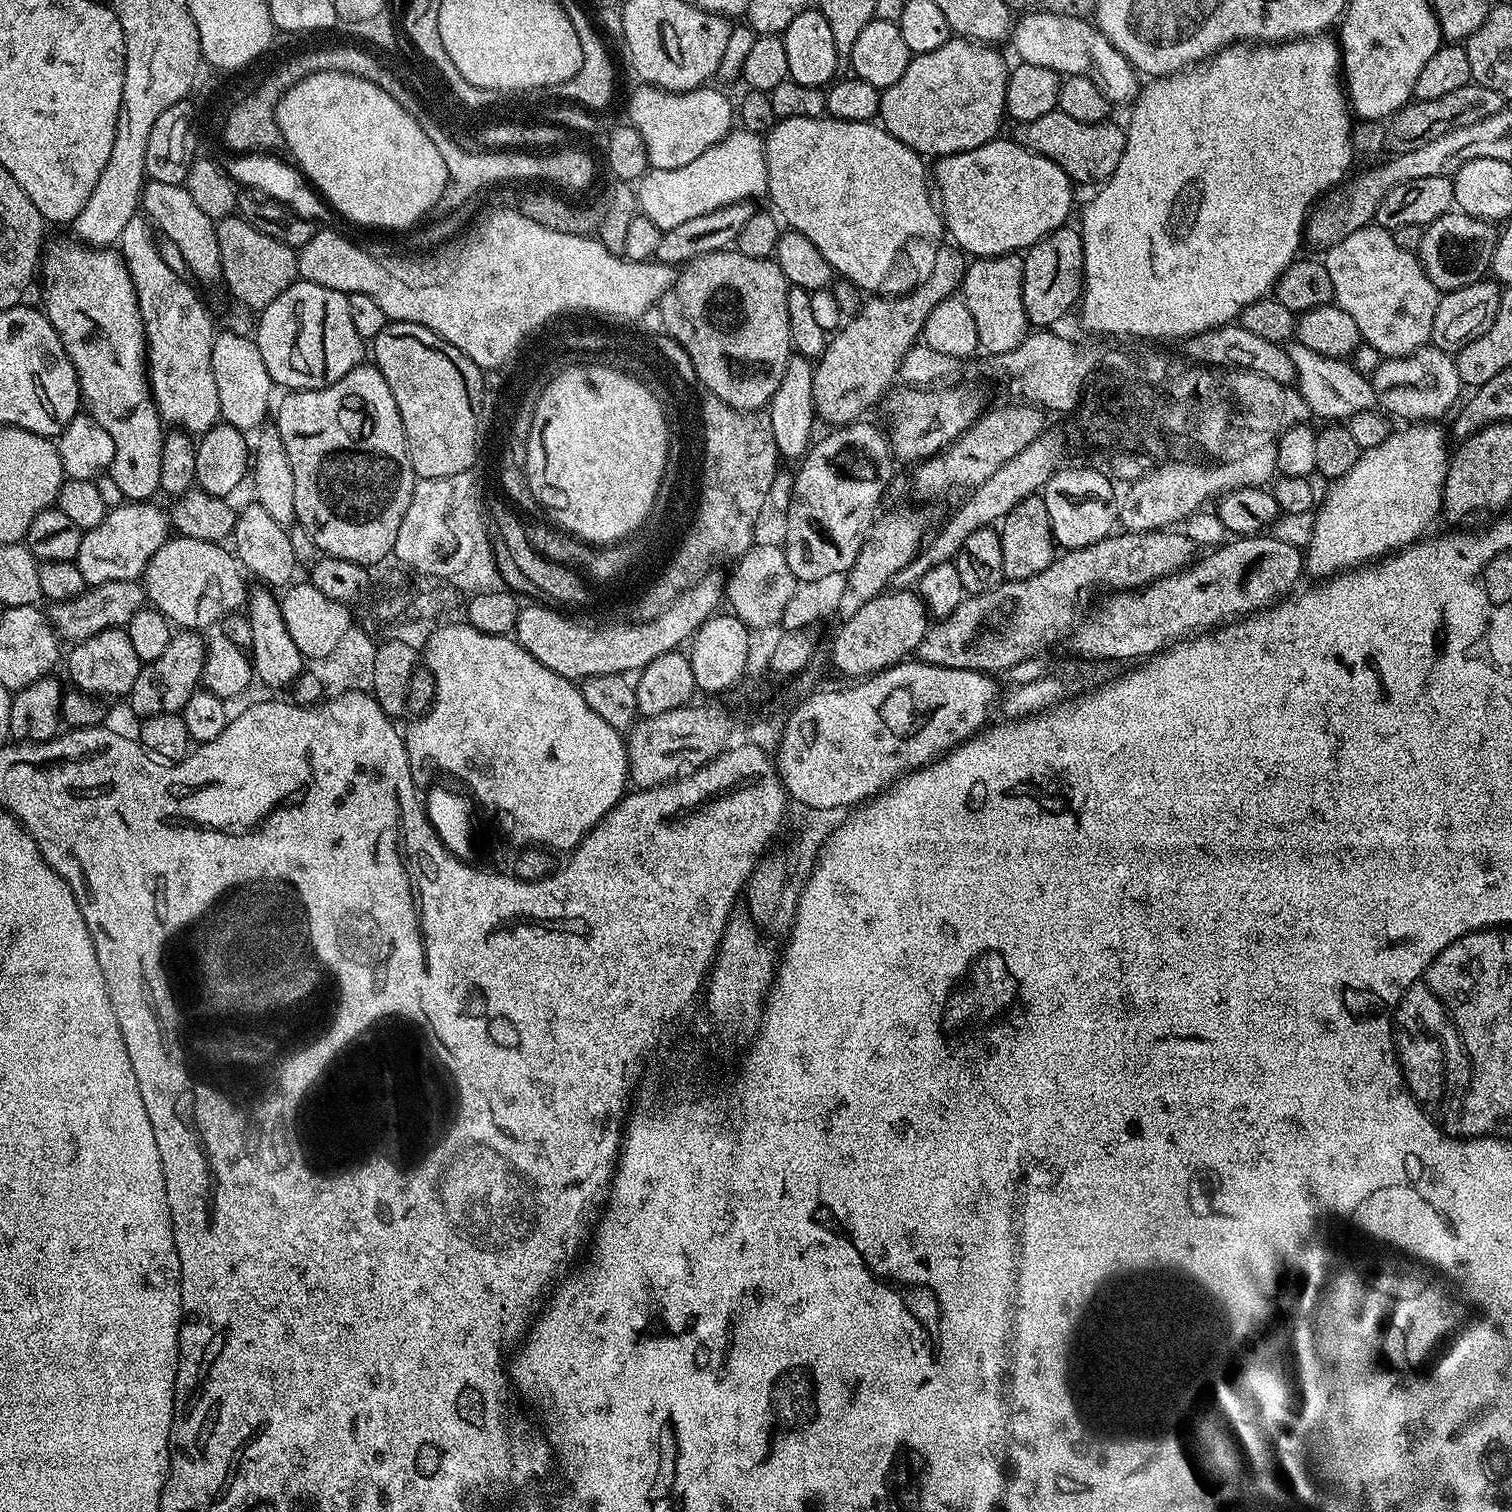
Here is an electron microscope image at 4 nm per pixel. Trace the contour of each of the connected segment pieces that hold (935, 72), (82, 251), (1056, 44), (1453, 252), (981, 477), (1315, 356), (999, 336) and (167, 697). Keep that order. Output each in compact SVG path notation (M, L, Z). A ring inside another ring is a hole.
M950 38L938 50L913 55L906 74L880 93L879 123L898 142L906 142L925 158L939 158L974 150L1001 135L1000 123L1005 123L1006 86L1010 64L996 53L995 47L963 38Z
M71 242L72 244L56 244L52 249L47 249L46 255L42 260L42 276L44 272L44 304L43 311L46 313L48 320L54 326L54 330L58 330L58 338L62 338L62 346L66 350L66 354L70 358L70 362L74 366L74 370L78 374L78 382L80 383L80 399L83 407L86 409L87 415L94 418L94 422L98 422L98 426L102 426L102 430L106 430L106 434L110 434L110 438L114 438L114 460L108 471L108 478L114 482L117 490L123 495L123 499L130 502L146 502L154 494L157 495L161 482L161 464L162 464L162 446L166 435L165 429L162 427L160 412L156 408L156 403L152 397L152 387L148 385L148 373L146 371L146 345L144 342L144 323L142 322L142 314L138 306L138 298L134 290L134 282L130 278L130 270L126 266L126 262L120 257L119 251L113 250L108 246L89 246L83 242Z
M1026 12L1013 23L1010 33L1011 44L1013 50L1020 55L1019 59L1025 64L1046 66L1046 70L1054 70L1061 77L1081 76L1082 78L1090 78L1090 82L1094 82L1094 86L1098 86L1098 90L1102 90L1102 94L1110 102L1128 99L1128 101L1131 101L1137 95L1138 83L1136 84L1136 79L1138 79L1138 73L1136 69L1100 33L1100 29L1096 27L1095 23L1089 22L1087 19L1079 16L1064 16L1062 13Z
M1459 210L1442 214L1442 218L1424 228L1420 243L1418 255L1426 278L1430 278L1430 282L1434 282L1441 293L1453 292L1485 279L1492 267L1497 235L1497 229L1487 220L1479 220Z
M1008 402L990 411L983 411L975 423L943 451L919 461L912 472L912 488L920 500L942 500L951 492L967 494L982 486L994 470L1006 466L1028 444L1045 431L1047 413L1031 402Z
M1297 342L1287 345L1290 362L1294 364L1294 388L1300 392L1313 417L1321 416L1324 422L1347 422L1354 414L1371 412L1377 407L1372 381L1363 376L1347 359L1324 357Z
M1019 255L982 256L965 267L962 299L978 326L978 342L993 357L1014 350L1030 331L1028 315L1022 302L1024 262Z
M180 630L173 635L170 646L156 660L147 661L141 667L134 686L126 697L136 718L154 714L183 713L186 702L198 690L204 674L204 649L206 640L199 631Z

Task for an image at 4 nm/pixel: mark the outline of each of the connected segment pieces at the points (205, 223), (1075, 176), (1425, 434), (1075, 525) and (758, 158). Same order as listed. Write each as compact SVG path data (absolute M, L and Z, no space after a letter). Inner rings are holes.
M148 180L144 186L142 212L159 231L160 228L164 231L163 239L174 242L174 246L178 246L178 254L182 254L184 268L187 271L192 271L198 279L205 280L208 284L214 283L215 280L217 283L221 279L218 234L216 233L217 221L211 220L194 203L194 198L190 198L184 184Z
M1054 110L1050 114L1042 114L1042 118L1034 118L1034 122L1016 124L1014 139L1026 146L1026 150L1042 154L1050 158L1050 162L1058 162L1058 166L1062 166L1077 185L1099 186L1112 177L1114 170L1118 170L1118 162L1122 162L1124 153L1125 129L1112 123L1078 122L1078 118L1070 118L1070 114Z
M1416 422L1401 427L1404 428L1402 430L1400 428L1395 429L1380 446L1365 449L1358 458L1358 462L1354 462L1354 466L1350 466L1350 470L1346 470L1344 474L1327 485L1329 488L1324 492L1324 501L1321 499L1315 509L1310 542L1304 552L1304 572L1307 575L1316 576L1312 578L1327 578L1350 568L1359 568L1361 564L1379 560L1382 556L1398 552L1401 548L1407 548L1409 544L1416 543L1429 531L1427 528L1435 522L1436 515L1438 517L1441 515L1444 506L1444 483L1446 482L1450 459L1450 452L1449 449L1446 450L1446 440L1440 426L1434 422Z
M1091 466L1071 467L1057 469L1042 489L1052 536L1064 550L1090 546L1109 536L1118 524L1118 492L1116 496L1113 481Z
M743 126L728 132L722 142L710 146L706 154L698 154L687 166L678 166L678 170L652 168L635 185L639 211L662 230L682 226L682 222L702 218L702 214L710 214L722 206L751 201L751 196L763 197L767 191L764 141L761 133L749 132Z

